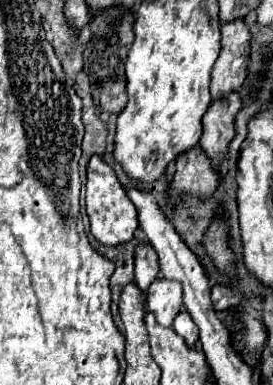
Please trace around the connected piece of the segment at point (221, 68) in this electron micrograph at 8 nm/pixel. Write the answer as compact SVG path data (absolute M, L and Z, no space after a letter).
M245 19L221 25L221 53L211 71L211 97L221 99L223 95L237 91L247 79L249 67L249 41L251 33Z

